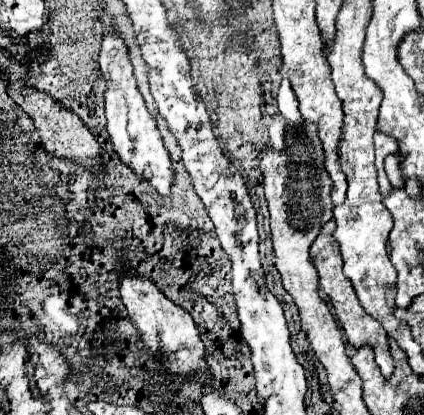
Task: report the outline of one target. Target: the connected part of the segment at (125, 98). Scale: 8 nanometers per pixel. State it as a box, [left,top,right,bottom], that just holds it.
[100,30,172,194]

